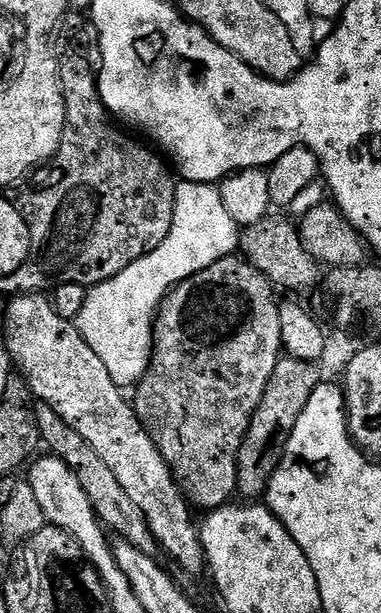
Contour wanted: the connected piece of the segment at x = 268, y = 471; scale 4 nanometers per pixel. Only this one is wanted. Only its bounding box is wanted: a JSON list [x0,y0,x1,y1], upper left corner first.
[236,357,322,500]

